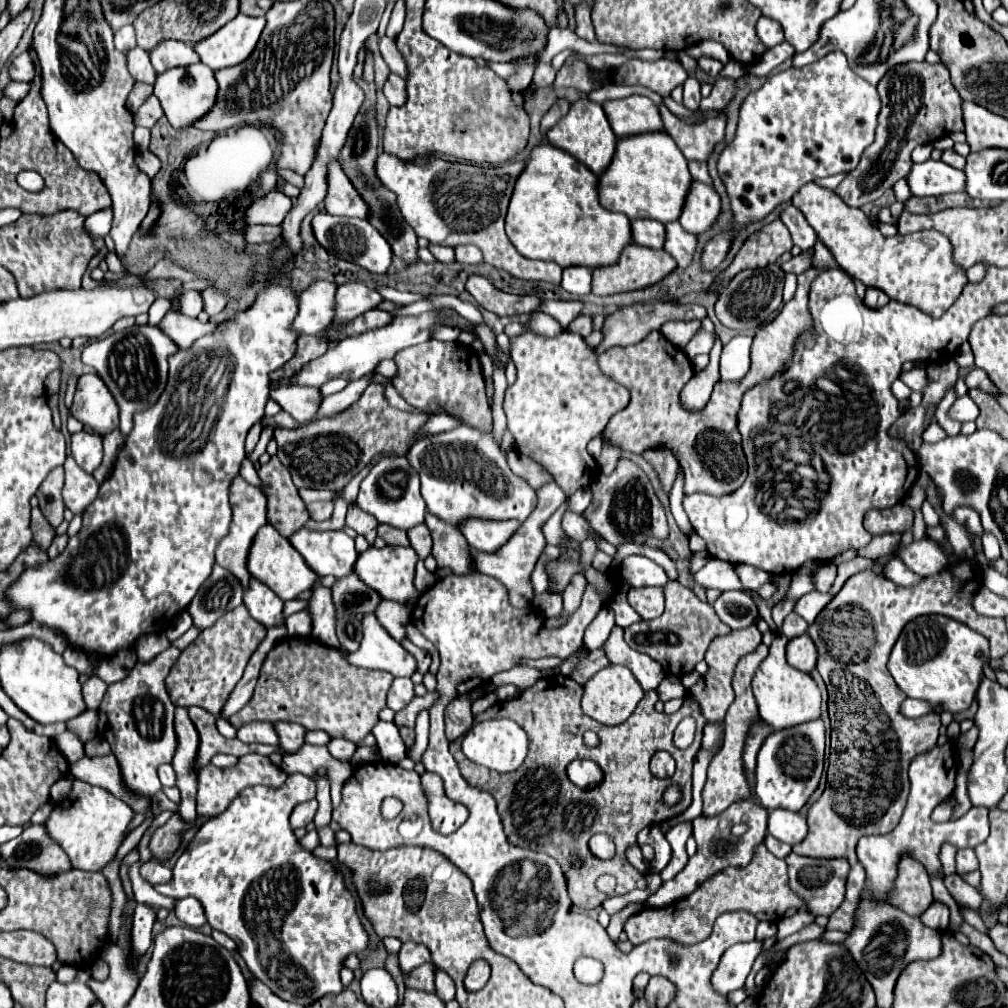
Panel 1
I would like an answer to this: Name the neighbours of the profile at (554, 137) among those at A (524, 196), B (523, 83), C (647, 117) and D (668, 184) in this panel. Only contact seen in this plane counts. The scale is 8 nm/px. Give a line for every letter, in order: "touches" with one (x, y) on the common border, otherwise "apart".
A: touches (574, 157)
B: apart
C: touches (609, 122)
D: touches (611, 158)

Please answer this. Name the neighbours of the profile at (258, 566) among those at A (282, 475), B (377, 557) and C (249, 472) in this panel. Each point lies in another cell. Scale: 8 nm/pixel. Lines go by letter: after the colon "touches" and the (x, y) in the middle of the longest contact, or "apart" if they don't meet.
A: touches (278, 530)
B: apart
C: apart

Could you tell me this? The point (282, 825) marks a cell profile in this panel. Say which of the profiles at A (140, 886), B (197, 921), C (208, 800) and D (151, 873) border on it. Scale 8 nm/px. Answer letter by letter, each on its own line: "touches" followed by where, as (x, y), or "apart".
A: touches (163, 894)
B: touches (199, 902)
C: touches (246, 788)
D: touches (166, 882)

